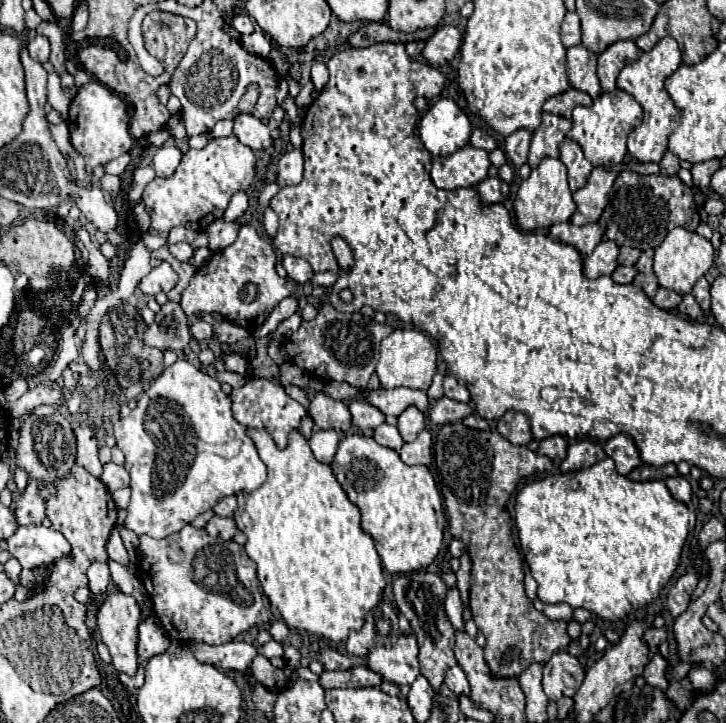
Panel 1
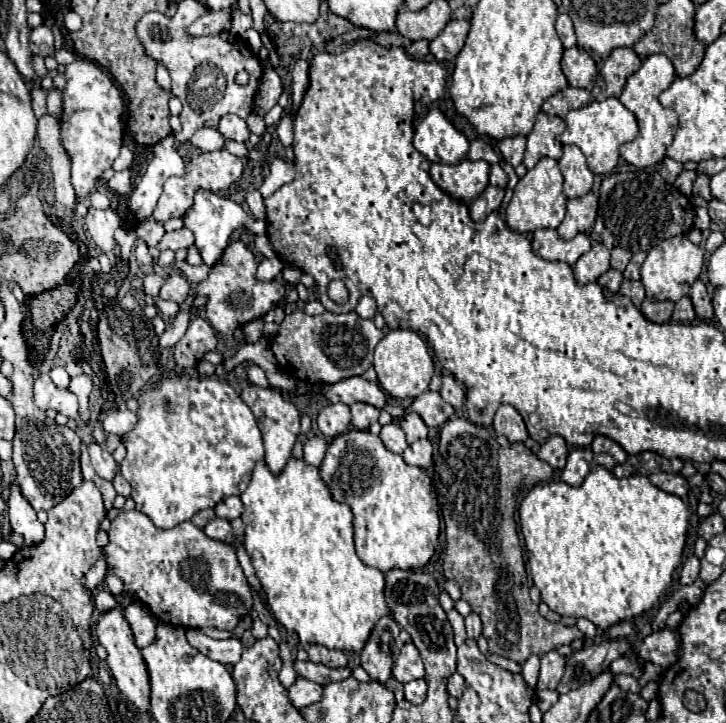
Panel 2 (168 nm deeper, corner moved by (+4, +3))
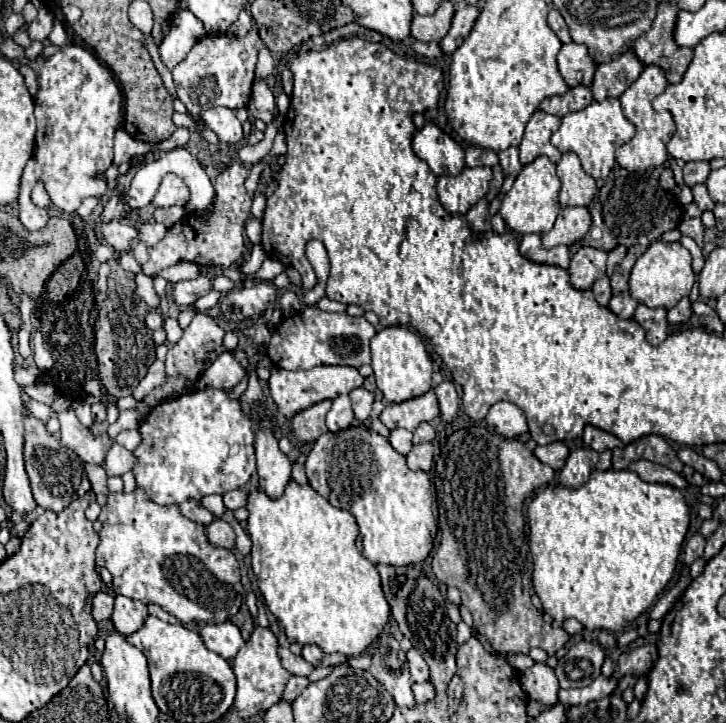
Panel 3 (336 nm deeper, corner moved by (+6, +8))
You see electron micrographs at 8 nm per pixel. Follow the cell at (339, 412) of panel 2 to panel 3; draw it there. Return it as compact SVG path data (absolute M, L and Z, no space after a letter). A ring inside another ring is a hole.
M342 394L338 398L332 400L332 408L326 416L326 428L330 432L340 432L344 428L348 428L354 420L354 414L352 414L352 406L350 406L350 398L348 394Z

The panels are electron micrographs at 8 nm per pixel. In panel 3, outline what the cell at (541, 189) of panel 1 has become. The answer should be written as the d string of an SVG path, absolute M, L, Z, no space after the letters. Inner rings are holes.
M538 156L534 162L526 164L520 170L520 174L516 176L516 182L514 182L512 190L502 200L500 216L510 226L512 232L518 232L518 234L530 234L530 232L546 234L554 226L554 220L560 212L558 190L560 190L560 180L556 176L556 164L552 160L546 160L546 156Z

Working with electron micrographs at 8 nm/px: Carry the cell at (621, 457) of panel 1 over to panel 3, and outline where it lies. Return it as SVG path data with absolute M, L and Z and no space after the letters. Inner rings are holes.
M586 426L584 428L584 444L590 446L592 450L596 452L602 452L602 450L612 450L612 448L622 448L622 440L618 440L614 434L610 432L604 432L600 428L594 428L594 426Z

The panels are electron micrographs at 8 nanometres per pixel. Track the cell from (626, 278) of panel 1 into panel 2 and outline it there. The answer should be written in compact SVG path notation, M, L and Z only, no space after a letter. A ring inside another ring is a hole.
M610 269L608 273L604 273L604 277L600 277L600 287L602 289L606 289L606 291L610 291L610 293L618 293L618 289L620 289L620 285L622 285L622 273L620 271L616 271L616 269Z

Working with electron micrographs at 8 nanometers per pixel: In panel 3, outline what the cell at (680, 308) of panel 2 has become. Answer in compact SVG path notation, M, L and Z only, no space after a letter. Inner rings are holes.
M684 296L674 308L668 310L668 322L670 324L682 324L688 322L692 316L692 302L688 296Z

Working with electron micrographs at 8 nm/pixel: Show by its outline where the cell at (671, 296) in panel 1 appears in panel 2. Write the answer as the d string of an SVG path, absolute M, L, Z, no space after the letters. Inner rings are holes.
M644 299L640 307L642 315L652 323L668 323L672 317L672 309L674 309L674 303L654 301L654 299Z

